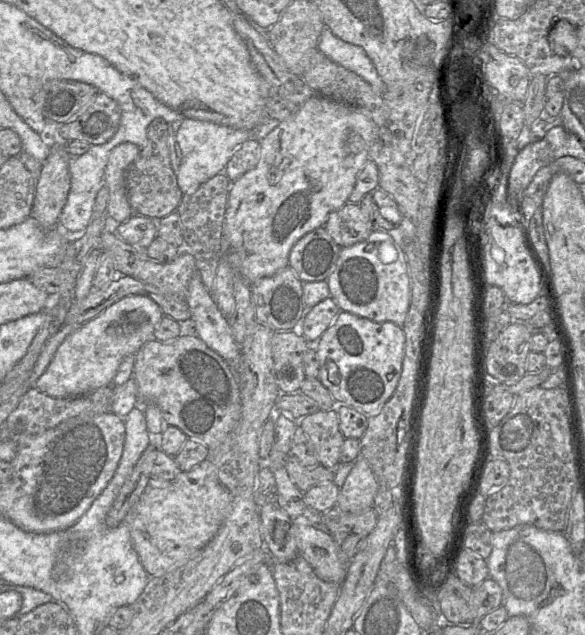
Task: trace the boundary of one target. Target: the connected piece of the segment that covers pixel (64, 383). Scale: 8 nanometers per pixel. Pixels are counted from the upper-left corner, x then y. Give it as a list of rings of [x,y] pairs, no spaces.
[[[130,295],[122,298],[65,338],[45,372],[36,381],[35,388],[54,398],[73,398],[104,386],[113,386],[121,361],[126,356],[135,355],[145,343],[154,338],[154,331],[163,317],[161,308],[146,296]]]

